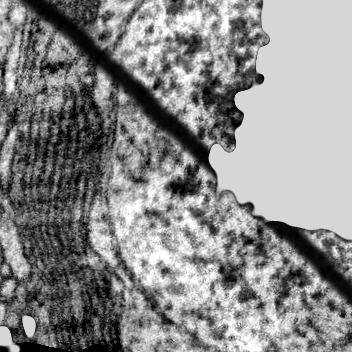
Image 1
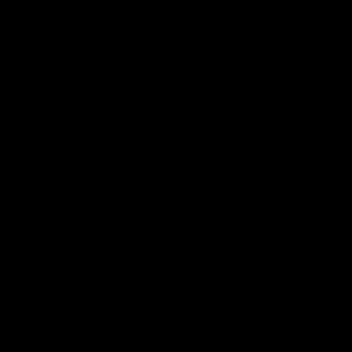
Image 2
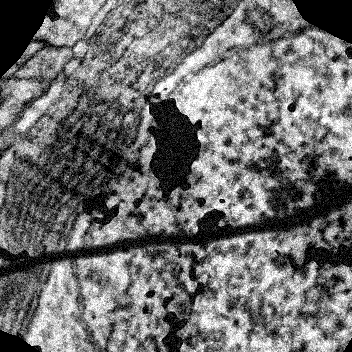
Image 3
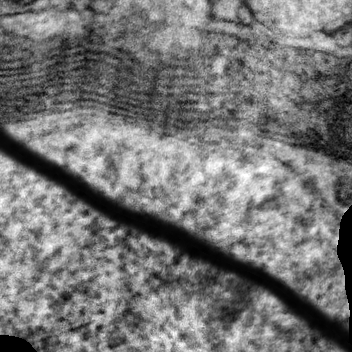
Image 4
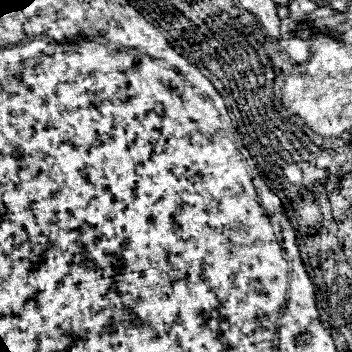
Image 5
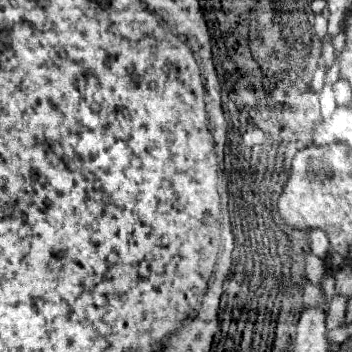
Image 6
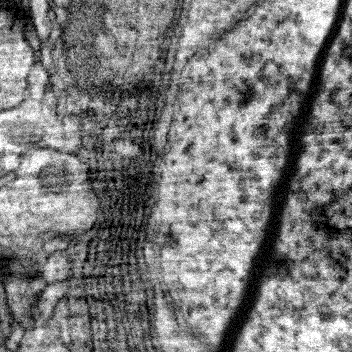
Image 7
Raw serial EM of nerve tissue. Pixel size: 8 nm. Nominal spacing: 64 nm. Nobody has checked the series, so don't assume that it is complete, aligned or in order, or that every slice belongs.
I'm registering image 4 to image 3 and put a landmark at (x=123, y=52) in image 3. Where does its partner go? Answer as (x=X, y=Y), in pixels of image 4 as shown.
(x=264, y=74)

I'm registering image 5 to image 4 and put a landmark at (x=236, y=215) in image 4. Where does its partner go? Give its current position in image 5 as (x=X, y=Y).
(x=234, y=267)

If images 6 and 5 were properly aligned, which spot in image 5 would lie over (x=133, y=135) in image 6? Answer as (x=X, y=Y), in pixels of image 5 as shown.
(x=189, y=243)

